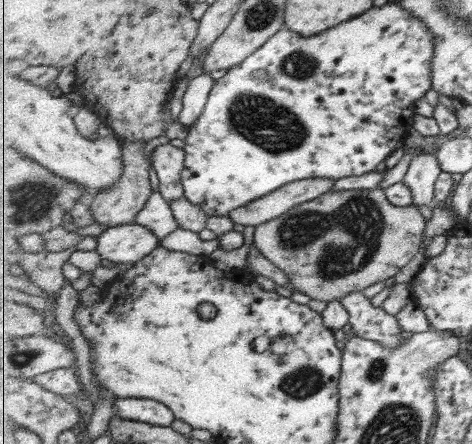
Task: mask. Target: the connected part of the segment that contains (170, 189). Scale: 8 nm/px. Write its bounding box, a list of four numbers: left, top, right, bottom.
[153,142,186,202]

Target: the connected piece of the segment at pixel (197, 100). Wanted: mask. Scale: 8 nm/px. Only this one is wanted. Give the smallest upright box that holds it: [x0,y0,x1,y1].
[178,73,216,127]

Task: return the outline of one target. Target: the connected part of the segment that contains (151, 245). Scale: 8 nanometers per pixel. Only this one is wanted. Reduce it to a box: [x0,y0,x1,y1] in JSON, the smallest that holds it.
[96,224,160,263]

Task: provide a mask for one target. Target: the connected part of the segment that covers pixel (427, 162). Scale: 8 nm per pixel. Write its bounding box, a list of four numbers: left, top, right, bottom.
[403,152,443,208]

